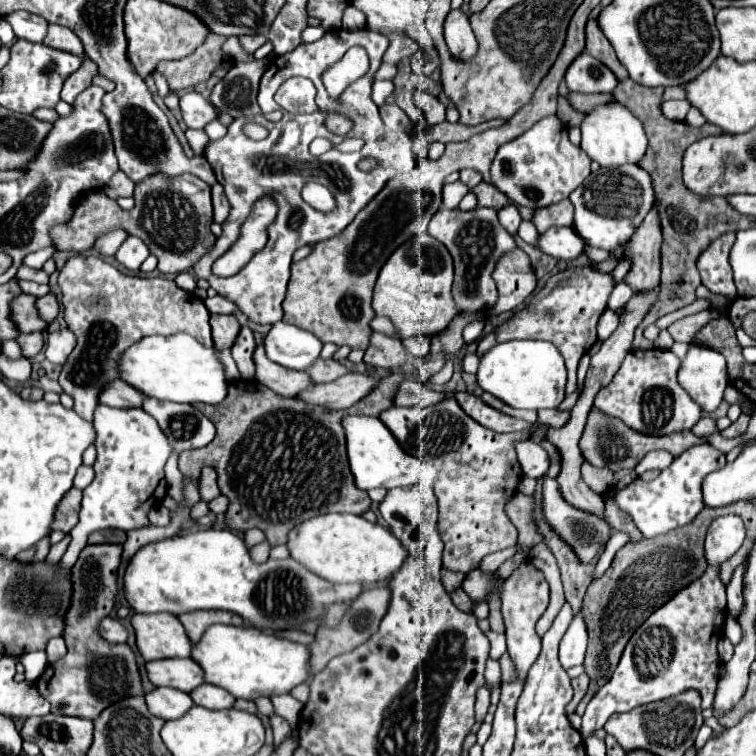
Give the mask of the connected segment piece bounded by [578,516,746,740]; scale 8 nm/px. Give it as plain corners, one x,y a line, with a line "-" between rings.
738,516
716,518
706,534
706,572
678,590
664,606
654,610
650,618
634,632
624,648
618,668
614,670
608,684
604,684
590,700
584,716
580,736
586,740
604,726
610,714
626,712
636,706
670,698
686,688
696,688
702,694
704,706
710,706
716,694
716,680
720,658
716,644
722,636
726,618
726,586
720,580
720,562
728,560
744,542
744,524

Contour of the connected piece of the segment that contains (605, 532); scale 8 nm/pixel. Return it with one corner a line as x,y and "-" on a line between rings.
544,476
544,514
546,520
552,524
552,528
566,540
570,542
570,546
574,546
574,552
578,554
578,558
582,558
582,562
590,562
598,550
602,550
610,538
610,526
606,522
598,522
598,518
590,518
590,514
582,514
580,510
574,510
572,506
566,506
562,494
560,494
560,486
556,482
556,478

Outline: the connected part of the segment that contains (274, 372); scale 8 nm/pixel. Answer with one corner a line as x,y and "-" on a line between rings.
258,344
254,352
254,362
256,362
256,380
280,396
298,396
300,392
314,386
312,378
306,372
286,370
284,366
270,362
262,344

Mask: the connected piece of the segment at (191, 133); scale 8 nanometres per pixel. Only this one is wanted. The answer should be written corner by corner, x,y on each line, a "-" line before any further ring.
188,128
188,130
186,130
186,138
188,138
188,144
190,144
190,148
194,150
194,154
196,154
196,156
204,156
206,144
210,142
208,134
206,134
204,130
192,130
192,128

